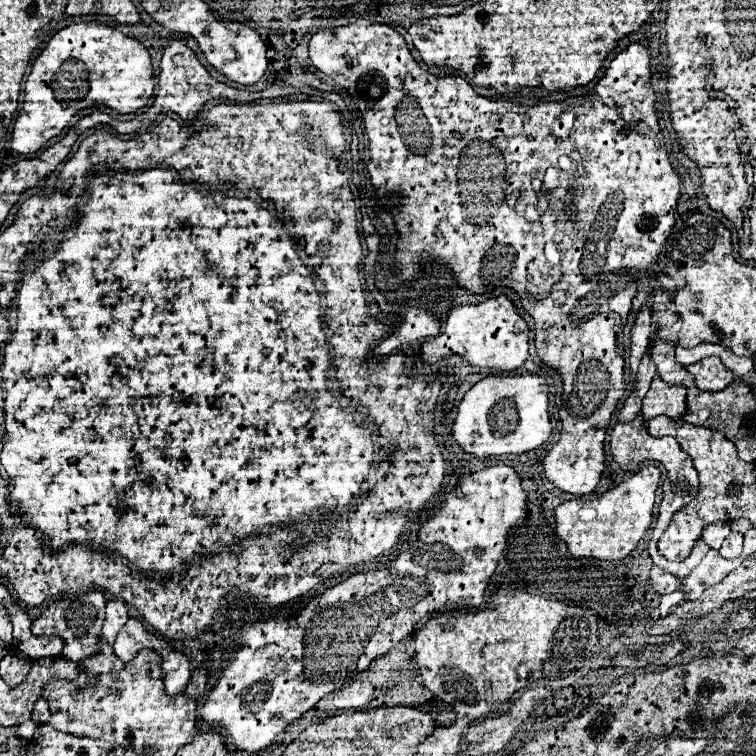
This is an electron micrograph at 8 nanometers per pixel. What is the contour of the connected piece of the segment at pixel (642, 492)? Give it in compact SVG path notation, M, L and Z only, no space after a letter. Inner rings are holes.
M644 466L630 480L618 484L594 500L566 500L558 504L554 508L558 536L568 544L572 556L588 556L600 560L626 558L652 524L658 482L660 470L656 466Z

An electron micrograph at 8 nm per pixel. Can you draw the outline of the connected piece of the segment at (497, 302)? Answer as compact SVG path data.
M506 294L478 304L456 306L450 310L440 334L422 344L422 356L426 362L436 362L452 352L462 354L468 364L480 368L498 368L502 372L516 370L528 358L528 322L518 314L514 302Z

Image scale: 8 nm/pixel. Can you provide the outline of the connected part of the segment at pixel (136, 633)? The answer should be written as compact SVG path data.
M130 618L118 632L116 636L116 644L114 644L114 654L122 660L128 662L134 658L134 654L142 648L152 648L156 652L162 652L166 648L166 644L156 638L140 620Z

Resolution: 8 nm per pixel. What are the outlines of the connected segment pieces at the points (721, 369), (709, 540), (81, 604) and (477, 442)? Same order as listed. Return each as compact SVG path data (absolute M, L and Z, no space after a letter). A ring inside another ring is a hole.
M702 358L700 362L692 364L686 368L690 374L694 374L696 378L696 386L700 390L708 390L708 392L716 392L716 390L724 390L728 384L734 382L734 374L716 358Z
M714 522L714 524L708 524L702 532L702 540L710 546L710 548L720 548L724 538L730 534L730 524L728 522Z
M86 592L82 596L66 596L54 604L50 604L48 610L44 610L44 614L40 618L34 620L32 624L32 632L34 636L50 636L56 634L64 640L64 648L60 658L70 660L80 664L82 660L86 660L88 656L94 656L94 652L98 652L98 634L102 630L102 622L104 622L104 596L102 592Z
M488 374L480 382L476 382L468 394L462 398L458 406L458 416L452 426L452 434L456 442L470 454L478 458L488 458L488 456L502 456L502 454L522 454L536 450L542 446L550 432L550 416L548 416L548 380L546 376L538 374Z

